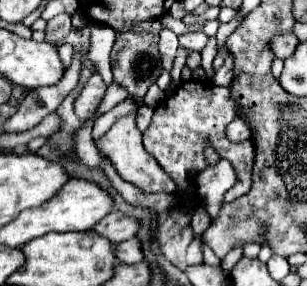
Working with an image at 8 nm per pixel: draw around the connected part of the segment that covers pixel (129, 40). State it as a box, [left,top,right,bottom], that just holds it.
[111,34,163,106]

